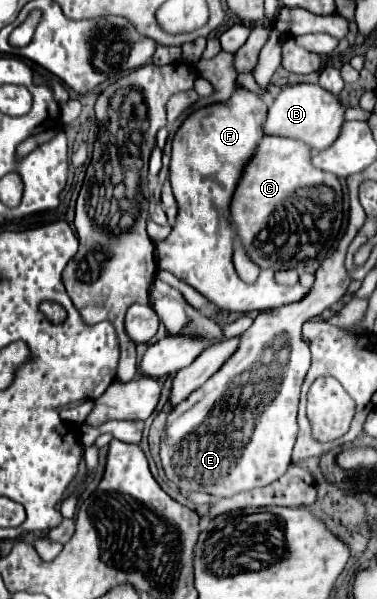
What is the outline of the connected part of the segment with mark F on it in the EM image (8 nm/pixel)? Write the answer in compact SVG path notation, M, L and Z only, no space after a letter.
M237 89L227 103L215 103L191 113L173 137L169 179L179 213L169 237L155 246L155 260L158 270L173 273L221 311L265 311L301 301L309 293L309 289L301 285L279 285L271 269L263 269L261 277L249 285L239 279L231 261L237 241L237 231L231 225L231 199L247 163L253 159L265 135L265 115L267 105L259 95Z

